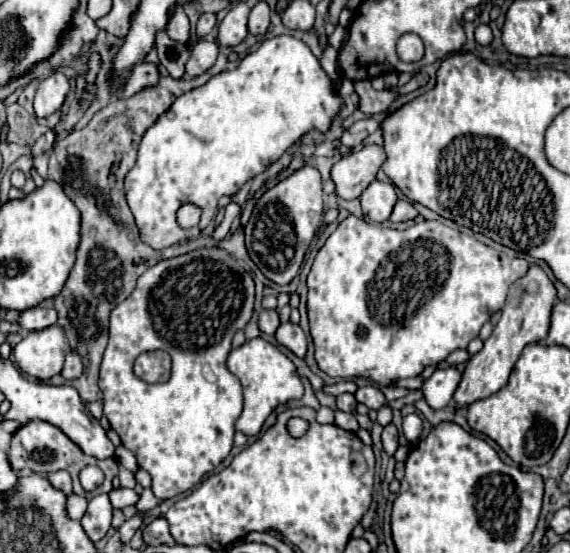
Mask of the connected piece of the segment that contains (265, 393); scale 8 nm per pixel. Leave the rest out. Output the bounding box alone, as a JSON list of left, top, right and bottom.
[228,339,304,435]

